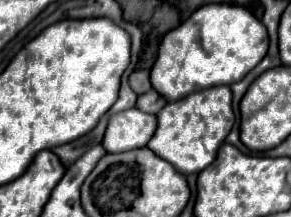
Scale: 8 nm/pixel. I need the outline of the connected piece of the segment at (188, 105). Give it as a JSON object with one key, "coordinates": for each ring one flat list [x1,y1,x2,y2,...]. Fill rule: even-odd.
{"coordinates":[[213,86,195,94,189,94,183,100,169,102,157,114,157,130,149,140,149,148,173,164,181,174,193,174,205,170,217,156,219,146,225,142,227,134,235,124,233,114,233,92,229,86]]}

